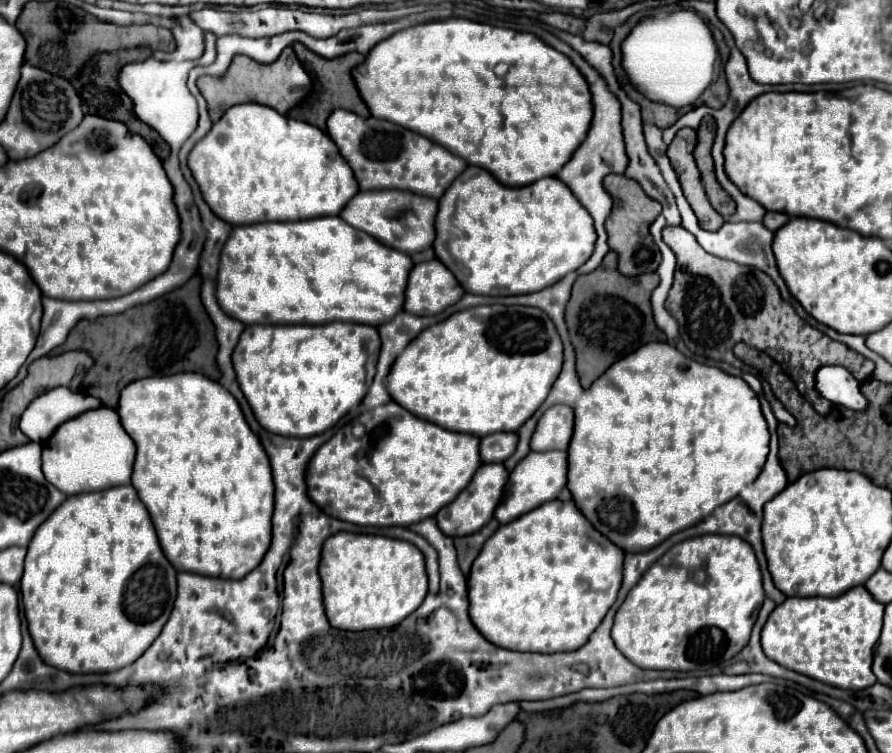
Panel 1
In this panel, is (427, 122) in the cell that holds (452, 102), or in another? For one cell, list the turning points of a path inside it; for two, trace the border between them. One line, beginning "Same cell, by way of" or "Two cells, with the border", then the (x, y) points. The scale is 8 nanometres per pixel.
Same cell, by way of (439, 116)

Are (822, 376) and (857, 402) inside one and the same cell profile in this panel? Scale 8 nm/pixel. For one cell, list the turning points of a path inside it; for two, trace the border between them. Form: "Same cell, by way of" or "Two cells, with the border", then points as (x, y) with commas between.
Same cell, by way of (841, 387)

